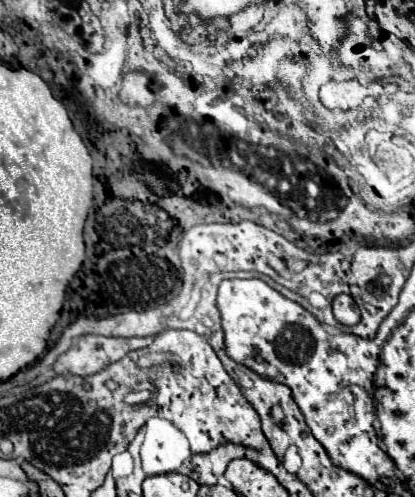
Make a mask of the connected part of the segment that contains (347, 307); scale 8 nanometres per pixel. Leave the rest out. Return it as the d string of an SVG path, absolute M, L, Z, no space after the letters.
M338 295L332 301L332 309L334 309L334 317L338 319L338 323L342 325L356 325L360 321L360 309L354 303L352 295Z

